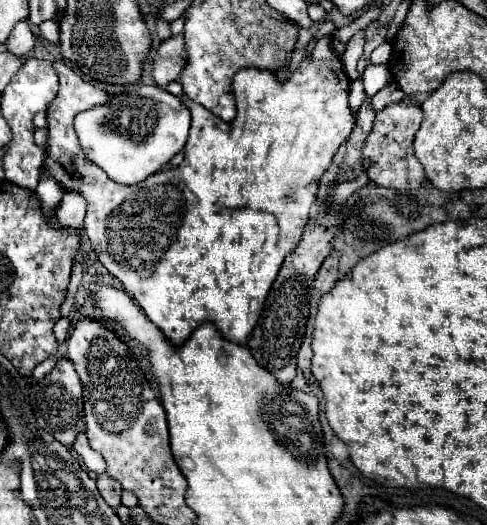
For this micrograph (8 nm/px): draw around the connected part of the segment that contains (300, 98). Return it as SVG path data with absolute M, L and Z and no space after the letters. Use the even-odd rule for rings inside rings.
M320 38L310 56L292 70L284 84L272 70L240 68L232 78L232 94L238 106L234 122L224 122L200 104L186 104L192 112L192 128L182 164L156 172L134 186L116 184L106 172L90 164L86 156L82 156L72 126L78 112L108 102L108 94L82 80L58 60L54 62L54 70L60 78L60 90L46 112L50 140L46 146L44 172L52 174L66 190L78 190L86 198L86 234L98 260L124 284L170 342L182 344L200 322L214 322L226 340L246 344L282 268L284 256L302 240L310 206L316 202L320 178L356 124L356 116L348 104L350 78L344 72L340 56L332 50L332 38ZM76 176L84 182L76 182Z

